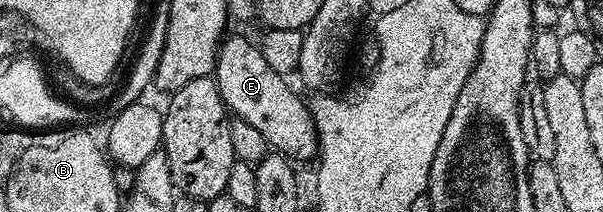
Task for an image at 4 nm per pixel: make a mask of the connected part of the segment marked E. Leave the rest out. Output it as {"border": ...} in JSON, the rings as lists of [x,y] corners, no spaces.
{"border":[[[231,33],[218,47],[218,63],[214,65],[213,79],[220,88],[222,102],[233,117],[244,120],[264,136],[271,151],[281,152],[295,163],[301,164],[318,152],[318,133],[310,115],[310,107],[289,86],[281,74],[272,72],[264,60],[261,45],[249,42]]]}

